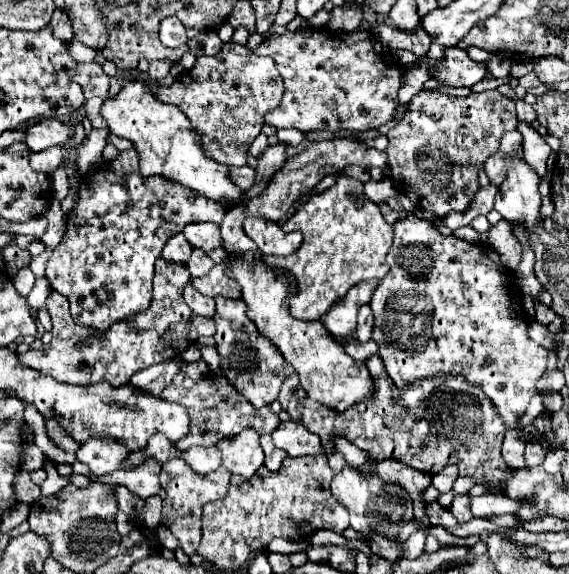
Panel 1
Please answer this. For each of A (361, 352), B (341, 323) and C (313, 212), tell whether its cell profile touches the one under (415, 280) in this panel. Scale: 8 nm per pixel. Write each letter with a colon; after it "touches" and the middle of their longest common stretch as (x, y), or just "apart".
A: touches (376, 344)
B: touches (373, 292)
C: touches (392, 239)

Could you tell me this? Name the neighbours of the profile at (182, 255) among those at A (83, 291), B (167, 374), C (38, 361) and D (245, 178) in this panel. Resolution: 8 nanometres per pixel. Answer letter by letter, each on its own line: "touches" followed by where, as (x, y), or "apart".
A: touches (167, 241)
B: apart
C: touches (172, 262)
D: apart

